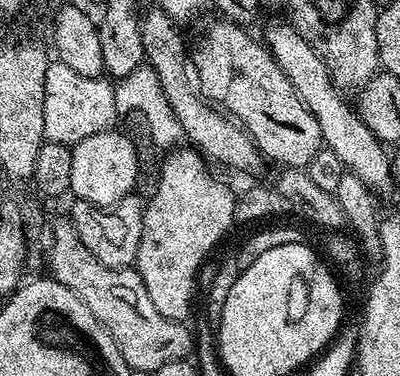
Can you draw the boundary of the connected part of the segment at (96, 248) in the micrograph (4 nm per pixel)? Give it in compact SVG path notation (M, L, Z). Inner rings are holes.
M129 192L112 205L94 205L78 199L72 202L69 220L77 231L77 239L81 239L81 243L85 243L85 247L89 247L89 251L93 251L93 255L97 255L97 259L109 267L126 269L134 266L137 247L141 243L145 208L140 194Z

